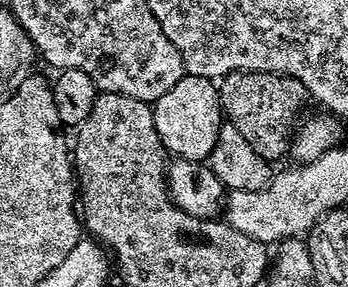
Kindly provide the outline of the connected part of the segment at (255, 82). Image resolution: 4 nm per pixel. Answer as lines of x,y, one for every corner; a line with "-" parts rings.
242,69
221,78
217,87
225,120
248,139
257,155
269,163
276,163
285,153
287,156
291,152
292,134
308,102
306,88
300,79
283,73
250,73

